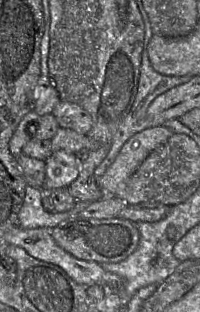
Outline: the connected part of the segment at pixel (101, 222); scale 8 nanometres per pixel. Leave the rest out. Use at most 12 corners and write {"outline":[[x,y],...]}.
{"outline":[[70,217],[50,231],[75,258],[117,263],[136,250],[136,223]]}

